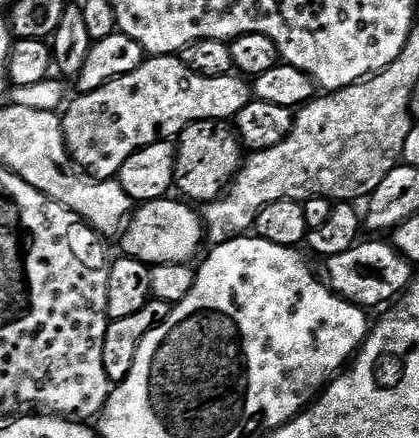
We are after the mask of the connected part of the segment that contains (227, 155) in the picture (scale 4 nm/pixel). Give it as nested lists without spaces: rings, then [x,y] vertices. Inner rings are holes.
[[[225,120],[193,122],[186,130],[181,131],[175,142],[175,149],[177,152],[176,189],[178,191],[181,189],[186,194],[182,195],[194,203],[201,202],[200,204],[208,204],[214,198],[220,197],[230,180],[236,175],[243,164],[243,147],[235,133],[234,127]]]

